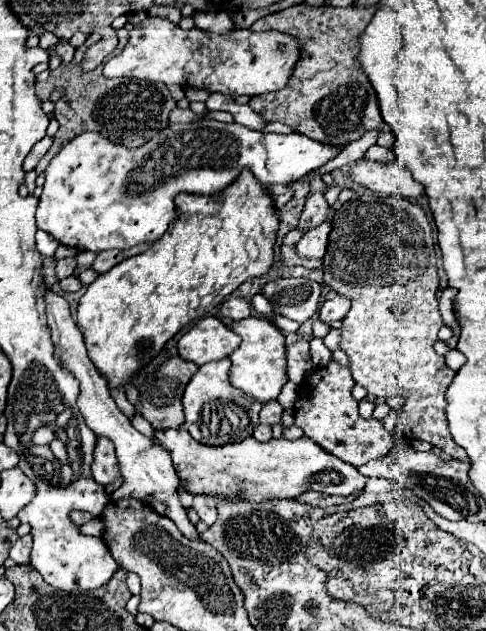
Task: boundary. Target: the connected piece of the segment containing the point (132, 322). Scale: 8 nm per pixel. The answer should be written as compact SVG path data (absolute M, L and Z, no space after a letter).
M242 170L240 176L230 184L226 186L222 192L220 192L220 198L214 200L212 196L200 196L200 194L186 194L186 192L180 192L176 196L176 208L178 208L178 216L176 220L170 224L170 228L166 230L166 234L156 240L152 244L152 248L148 248L146 252L138 254L138 256L132 256L132 258L126 258L124 262L116 264L112 270L108 270L106 274L100 274L90 286L88 290L84 292L84 296L80 298L80 304L78 304L78 324L82 328L82 334L84 334L84 344L88 348L88 356L90 360L94 362L94 366L100 370L100 374L108 380L108 386L110 388L124 388L130 378L138 372L140 366L146 366L162 348L164 344L176 334L180 332L186 324L190 324L194 318L200 318L204 314L204 310L210 310L212 304L222 304L224 298L228 294L232 294L240 284L244 284L246 280L252 280L252 278L260 278L264 274L268 274L268 270L272 268L274 264L274 242L276 242L276 234L278 234L278 226L280 226L280 218L276 214L276 206L274 206L274 200L268 192L266 186L258 184L258 180L252 176L250 170Z

